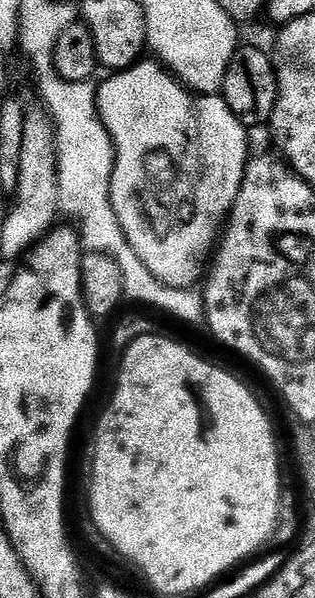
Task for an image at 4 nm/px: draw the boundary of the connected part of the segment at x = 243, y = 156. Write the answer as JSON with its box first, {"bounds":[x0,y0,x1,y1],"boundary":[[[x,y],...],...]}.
{"bounds":[97,58,251,289],"boundary":[[[142,58],[125,71],[110,74],[108,76],[110,79],[97,87],[97,110],[101,112],[101,124],[105,126],[107,133],[113,139],[113,176],[109,182],[109,196],[111,205],[115,209],[115,217],[119,217],[119,225],[123,229],[127,241],[133,239],[130,245],[143,261],[143,265],[147,265],[149,272],[167,285],[189,289],[194,286],[193,282],[197,278],[200,280],[206,274],[211,252],[219,239],[219,232],[222,230],[229,212],[233,210],[234,201],[237,200],[237,194],[245,176],[245,165],[251,158],[250,132],[220,94],[199,95],[197,92],[189,90],[172,71],[166,69],[160,62],[148,58]]]}

